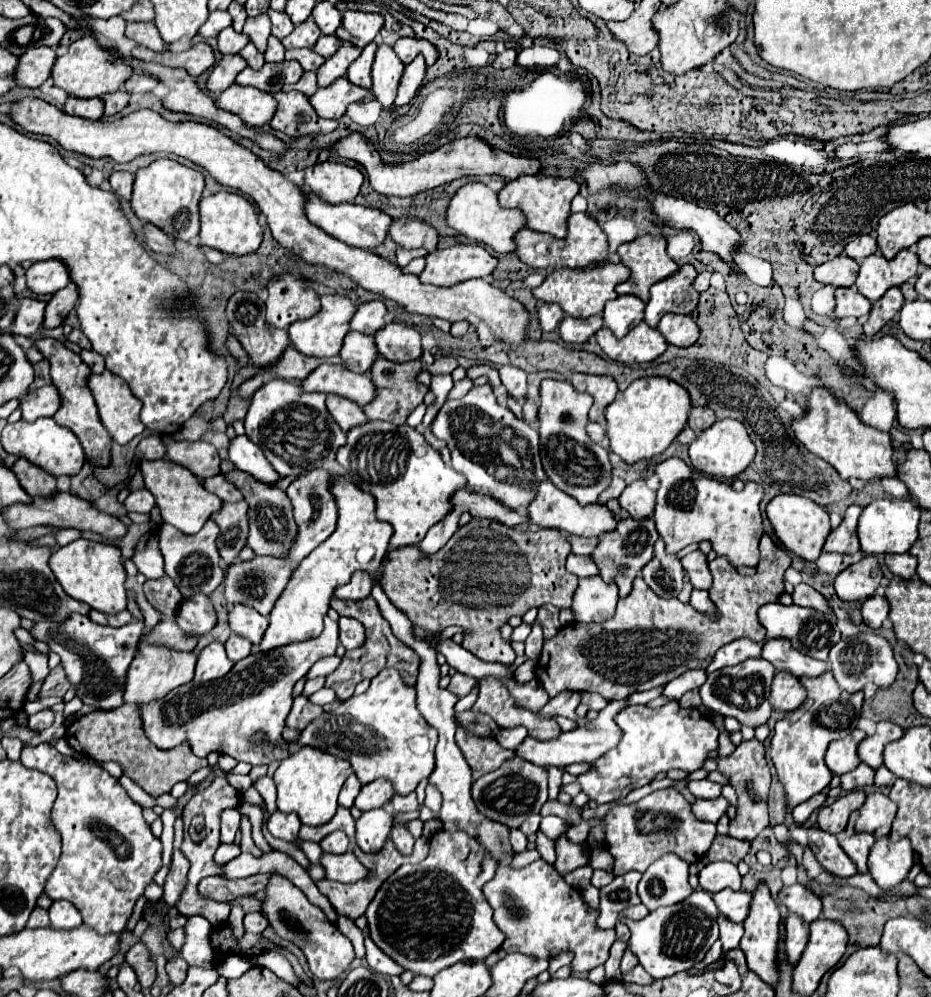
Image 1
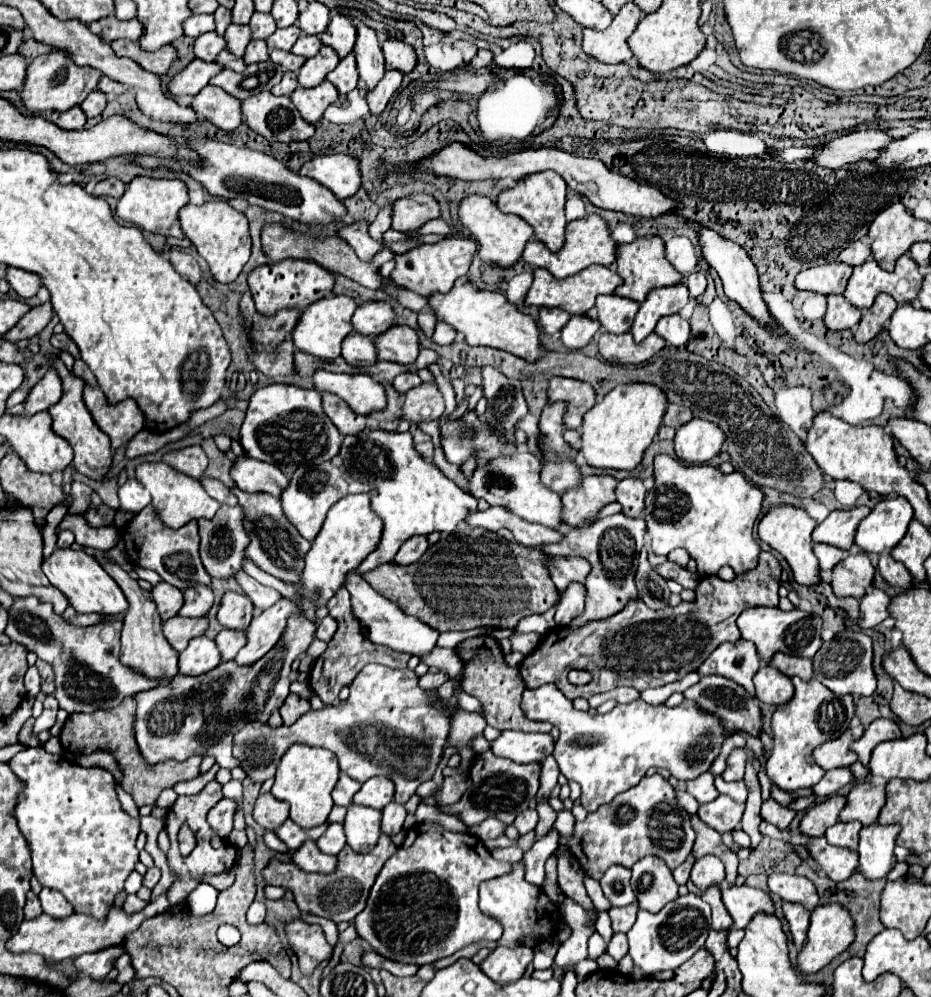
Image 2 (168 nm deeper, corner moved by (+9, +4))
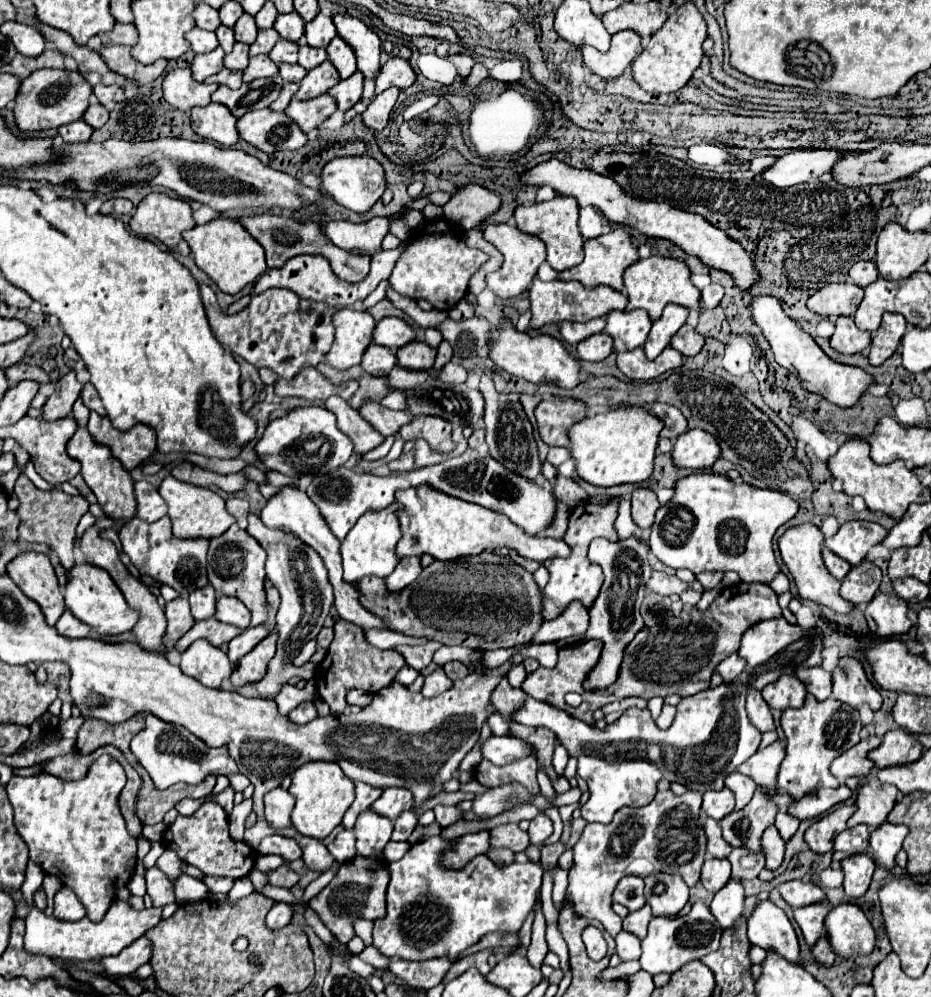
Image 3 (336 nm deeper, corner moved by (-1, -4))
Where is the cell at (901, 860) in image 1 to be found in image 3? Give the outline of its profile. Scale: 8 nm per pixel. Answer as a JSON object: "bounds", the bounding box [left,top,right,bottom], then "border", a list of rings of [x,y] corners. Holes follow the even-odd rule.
{"bounds":[870,824,908,870],"border":[[[882,824],[870,834],[870,846],[874,848],[876,854],[876,866],[882,870],[890,870],[896,862],[894,856],[902,848],[902,842],[908,834],[906,826],[894,826],[894,824]]]}

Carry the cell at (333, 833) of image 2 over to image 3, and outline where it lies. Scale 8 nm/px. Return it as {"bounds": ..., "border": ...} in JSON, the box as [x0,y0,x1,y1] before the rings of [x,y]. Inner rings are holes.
{"bounds":[328,830,356,862],"border":[[[342,830],[342,832],[336,836],[336,840],[328,846],[328,850],[330,850],[330,854],[334,856],[334,860],[338,860],[338,862],[348,862],[348,860],[352,860],[352,858],[356,856],[354,842],[356,842],[354,832],[352,832],[352,830]]]}

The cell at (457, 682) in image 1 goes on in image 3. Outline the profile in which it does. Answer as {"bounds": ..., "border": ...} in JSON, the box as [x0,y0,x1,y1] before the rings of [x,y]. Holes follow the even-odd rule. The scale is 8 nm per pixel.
{"bounds":[422,668,452,698],"border":[[[436,668],[430,676],[424,678],[422,694],[424,694],[426,698],[432,698],[432,696],[438,696],[438,694],[446,692],[450,686],[452,686],[452,680],[448,680],[448,676],[444,674],[442,668]]]}

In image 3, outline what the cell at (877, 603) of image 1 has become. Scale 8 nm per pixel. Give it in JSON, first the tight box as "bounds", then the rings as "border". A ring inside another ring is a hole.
{"bounds":[864,592,912,638],"border":[[[880,592],[878,596],[874,596],[874,600],[866,606],[864,616],[872,634],[880,638],[904,636],[912,628],[912,622],[908,618],[908,604],[898,598],[896,592]]]}

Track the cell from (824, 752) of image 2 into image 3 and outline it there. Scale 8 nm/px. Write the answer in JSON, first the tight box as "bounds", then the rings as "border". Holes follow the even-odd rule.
{"bounds":[830,738,880,780],"border":[[[866,738],[862,742],[858,742],[856,746],[852,746],[850,750],[846,750],[842,756],[838,756],[832,766],[830,772],[838,778],[838,780],[846,780],[850,776],[856,778],[864,778],[870,774],[870,770],[874,768],[874,762],[868,758],[868,752],[872,748],[876,748],[880,744],[880,740],[874,738]]]}

